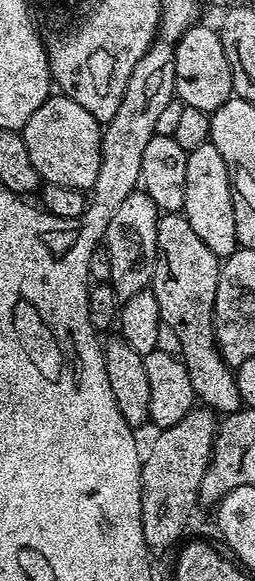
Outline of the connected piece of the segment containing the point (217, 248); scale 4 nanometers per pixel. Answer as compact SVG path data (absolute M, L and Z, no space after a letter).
M207 142L200 149L192 149L186 156L188 161L188 181L184 193L182 211L188 225L200 236L200 241L212 249L212 253L225 257L238 250L236 237L236 217L234 216L234 188L230 186L230 166L217 151L216 145Z

